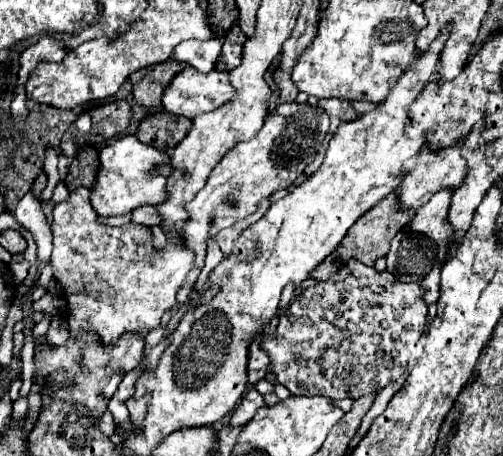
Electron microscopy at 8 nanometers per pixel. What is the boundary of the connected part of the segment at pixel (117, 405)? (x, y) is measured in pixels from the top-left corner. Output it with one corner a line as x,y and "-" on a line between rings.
114,395
108,404
108,410
112,413
115,422
120,426
121,435
123,438
128,436
128,432
124,430
121,425
129,420
129,413
124,403
119,401

